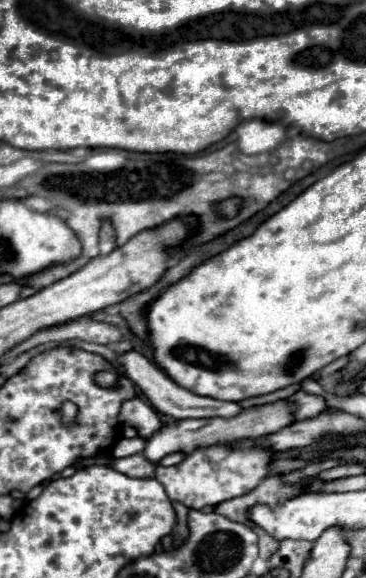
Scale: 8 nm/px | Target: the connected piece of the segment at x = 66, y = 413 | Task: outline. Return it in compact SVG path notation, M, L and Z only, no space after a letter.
M65 401L59 407L59 415L61 415L61 423L63 425L73 425L75 419L77 419L77 405L71 403L71 401Z

